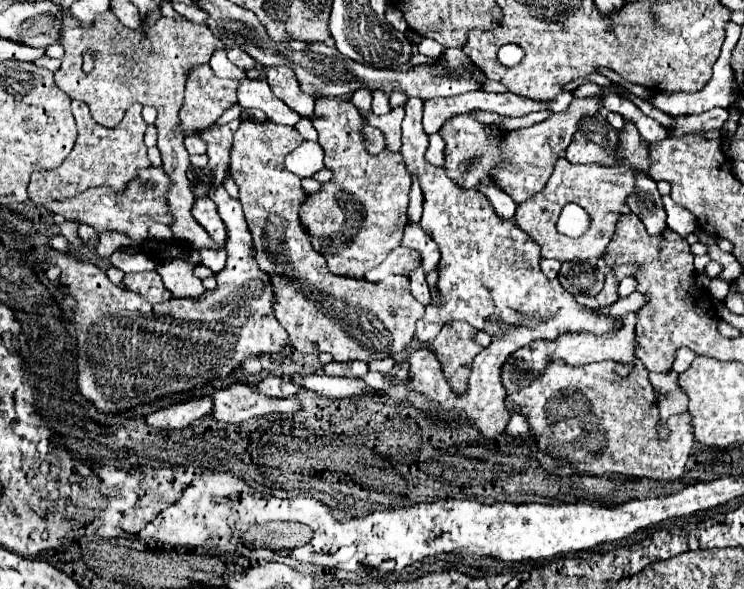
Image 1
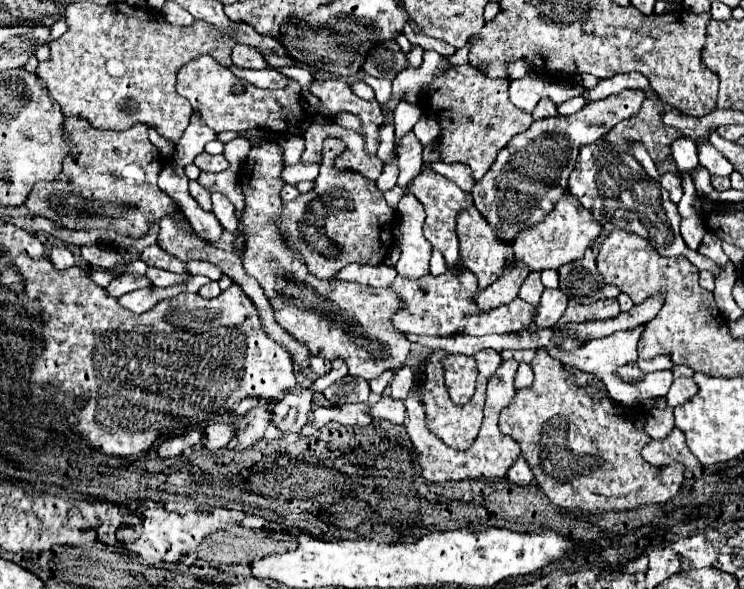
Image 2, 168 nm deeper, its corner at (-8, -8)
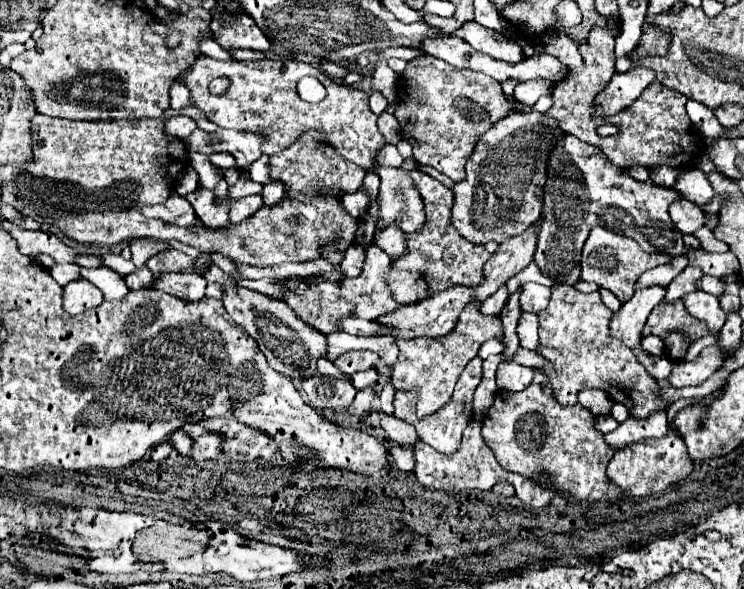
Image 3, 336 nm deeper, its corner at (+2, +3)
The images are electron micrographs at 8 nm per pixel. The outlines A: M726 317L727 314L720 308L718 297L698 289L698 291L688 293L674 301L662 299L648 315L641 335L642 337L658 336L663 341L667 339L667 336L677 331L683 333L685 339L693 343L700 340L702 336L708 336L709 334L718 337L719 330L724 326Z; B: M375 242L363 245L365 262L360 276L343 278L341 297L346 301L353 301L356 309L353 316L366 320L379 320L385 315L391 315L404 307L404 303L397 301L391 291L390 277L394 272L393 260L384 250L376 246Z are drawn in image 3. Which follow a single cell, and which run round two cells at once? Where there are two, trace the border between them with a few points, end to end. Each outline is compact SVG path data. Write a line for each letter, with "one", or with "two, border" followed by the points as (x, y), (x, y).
A: two, border (683, 297), (686, 309), (697, 319), (700, 319), (709, 329), (718, 332)
B: one

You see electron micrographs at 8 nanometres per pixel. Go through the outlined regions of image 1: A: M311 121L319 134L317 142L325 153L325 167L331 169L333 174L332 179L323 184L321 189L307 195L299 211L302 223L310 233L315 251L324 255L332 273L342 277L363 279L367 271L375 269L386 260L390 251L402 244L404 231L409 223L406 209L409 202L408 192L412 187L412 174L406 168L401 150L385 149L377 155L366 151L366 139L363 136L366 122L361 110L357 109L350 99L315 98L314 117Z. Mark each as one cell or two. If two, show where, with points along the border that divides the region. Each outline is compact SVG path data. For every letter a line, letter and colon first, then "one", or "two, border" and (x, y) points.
A: one

